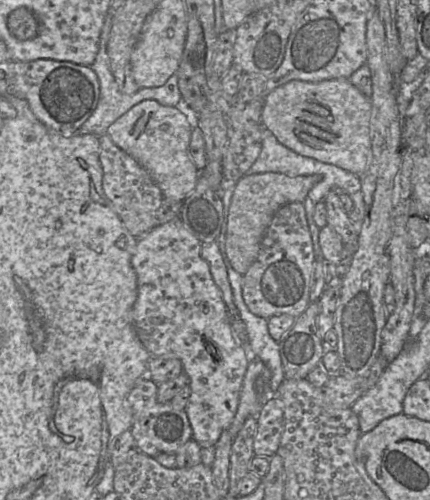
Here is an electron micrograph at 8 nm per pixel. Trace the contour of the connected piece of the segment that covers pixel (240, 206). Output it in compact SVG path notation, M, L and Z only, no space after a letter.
M282 173L246 174L235 185L225 233L226 254L233 269L244 275L257 258L263 237L276 211L287 203L304 202L321 176L290 177Z

